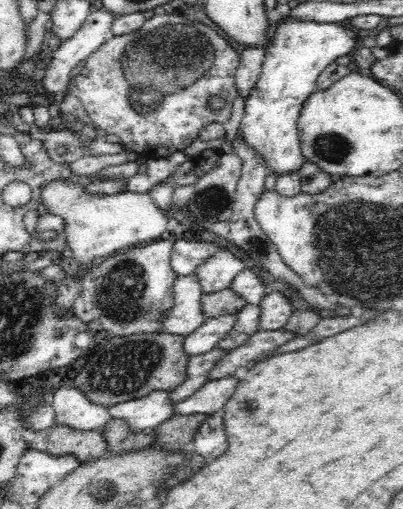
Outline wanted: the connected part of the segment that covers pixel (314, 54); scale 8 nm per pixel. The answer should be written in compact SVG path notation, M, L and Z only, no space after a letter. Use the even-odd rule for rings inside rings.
M288 17L279 20L273 40L265 51L260 77L258 77L254 89L250 91L250 95L245 99L245 112L238 127L240 134L242 134L240 138L264 158L268 174L276 173L276 176L279 176L283 173L299 171L302 167L305 157L300 147L301 137L297 128L297 121L303 108L302 105L317 90L317 79L320 73L330 63L334 63L338 57L348 55L350 51L354 51L358 40L356 31L350 29L350 26L345 27L342 22L310 22Z

